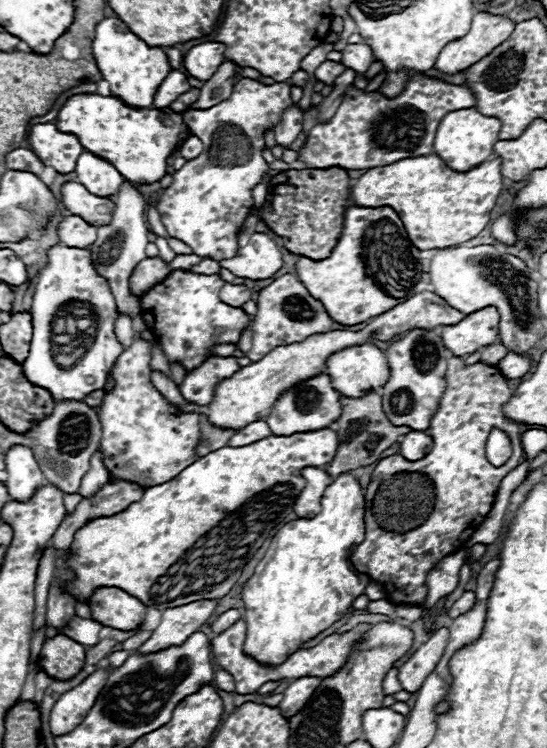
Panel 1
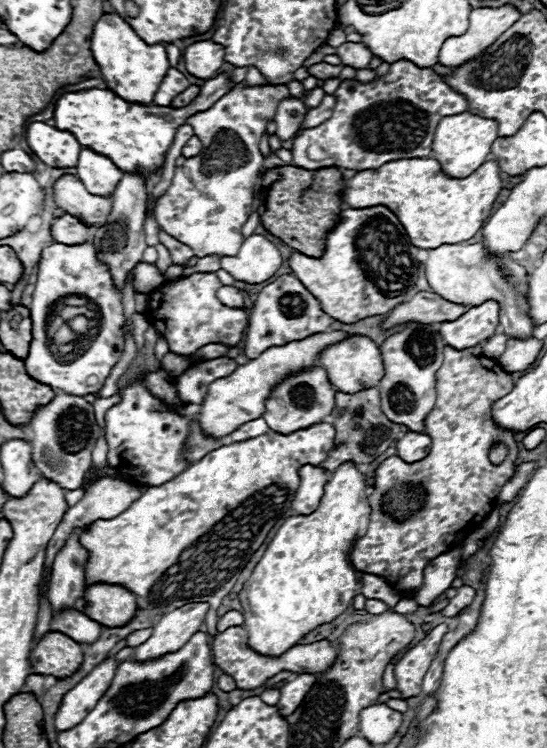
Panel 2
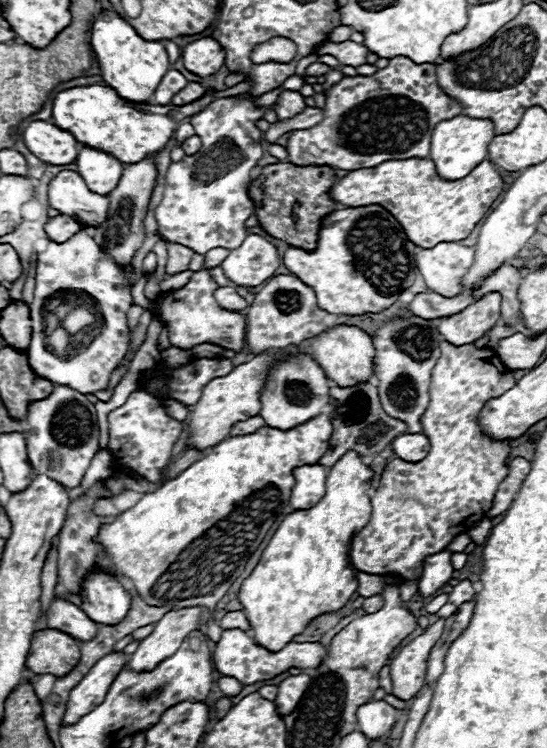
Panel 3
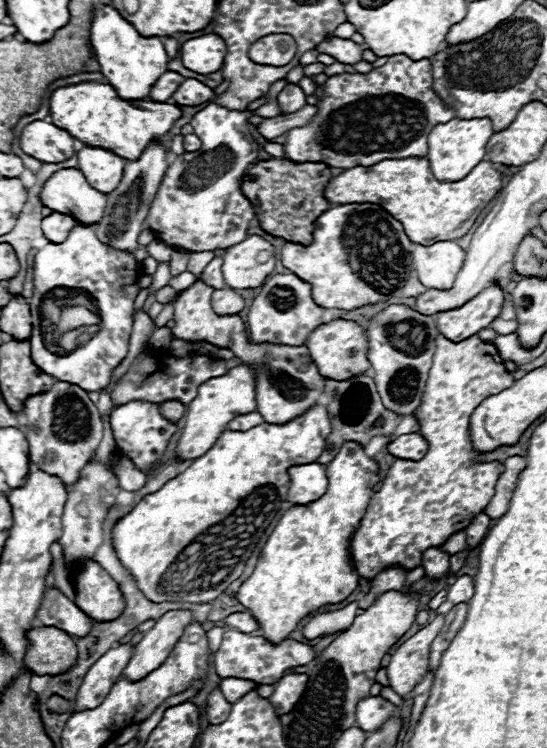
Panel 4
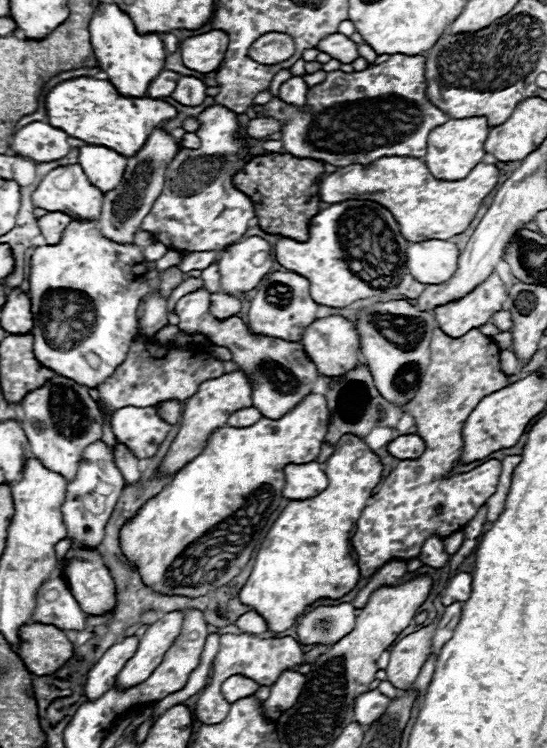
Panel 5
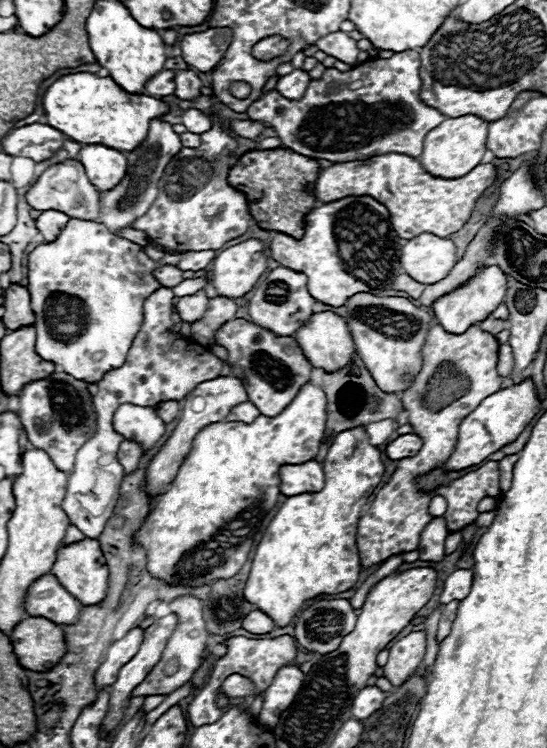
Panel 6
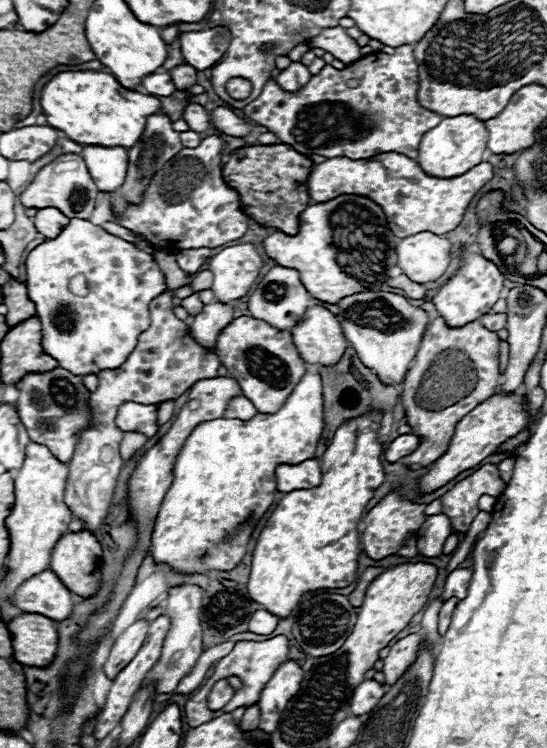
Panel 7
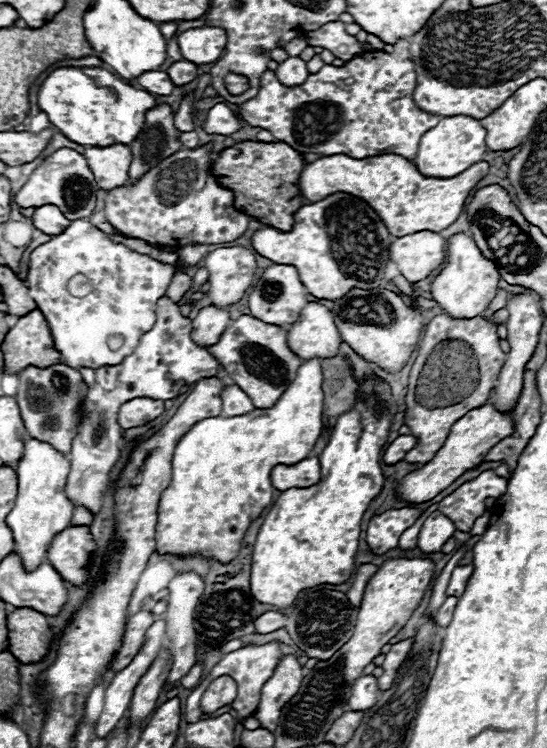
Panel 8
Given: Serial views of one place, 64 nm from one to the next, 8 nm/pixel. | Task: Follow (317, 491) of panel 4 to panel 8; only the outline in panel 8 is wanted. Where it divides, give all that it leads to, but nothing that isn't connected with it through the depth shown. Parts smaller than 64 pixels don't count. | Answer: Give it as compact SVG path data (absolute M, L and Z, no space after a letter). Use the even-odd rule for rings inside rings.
M316 456L304 458L304 462L286 466L278 464L272 470L272 484L278 490L290 490L290 488L304 488L304 486L314 486L320 482L320 462Z

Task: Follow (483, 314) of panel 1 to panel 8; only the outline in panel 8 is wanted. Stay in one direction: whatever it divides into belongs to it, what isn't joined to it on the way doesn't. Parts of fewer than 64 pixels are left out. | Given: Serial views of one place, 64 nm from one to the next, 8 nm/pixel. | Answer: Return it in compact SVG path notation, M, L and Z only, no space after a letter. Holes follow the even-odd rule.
M458 234L448 244L448 264L442 268L442 272L436 276L432 284L432 296L438 302L438 306L456 320L468 320L480 316L492 298L498 292L498 282L502 280L498 268L494 262L482 256L482 252L476 248L474 240L466 234Z

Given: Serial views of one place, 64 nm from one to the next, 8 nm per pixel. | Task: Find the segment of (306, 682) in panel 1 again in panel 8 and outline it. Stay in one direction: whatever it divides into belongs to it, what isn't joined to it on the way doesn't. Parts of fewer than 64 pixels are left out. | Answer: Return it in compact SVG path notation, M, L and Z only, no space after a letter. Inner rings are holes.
M284 656L278 662L272 678L262 686L262 698L256 710L256 718L260 720L262 728L270 732L276 730L280 712L286 702L300 690L302 678L302 666L294 656Z

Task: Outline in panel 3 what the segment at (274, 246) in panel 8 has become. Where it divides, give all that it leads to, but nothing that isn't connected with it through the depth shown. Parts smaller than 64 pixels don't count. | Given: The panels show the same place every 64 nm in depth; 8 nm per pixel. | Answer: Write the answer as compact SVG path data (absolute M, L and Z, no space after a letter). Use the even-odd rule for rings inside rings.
M358 206L332 212L320 230L316 252L306 252L302 248L290 246L284 254L284 266L296 274L304 284L312 286L320 308L330 314L360 316L368 312L382 312L390 308L400 292L408 290L416 278L416 246L406 238L398 220L382 206Z

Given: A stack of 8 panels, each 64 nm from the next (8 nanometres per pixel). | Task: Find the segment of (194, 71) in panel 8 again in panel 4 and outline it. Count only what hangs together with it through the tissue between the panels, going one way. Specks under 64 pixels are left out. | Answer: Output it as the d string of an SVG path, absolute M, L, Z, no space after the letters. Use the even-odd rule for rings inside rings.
M186 78L176 94L172 94L172 102L176 102L178 106L196 106L214 98L218 98L218 94L194 78Z

